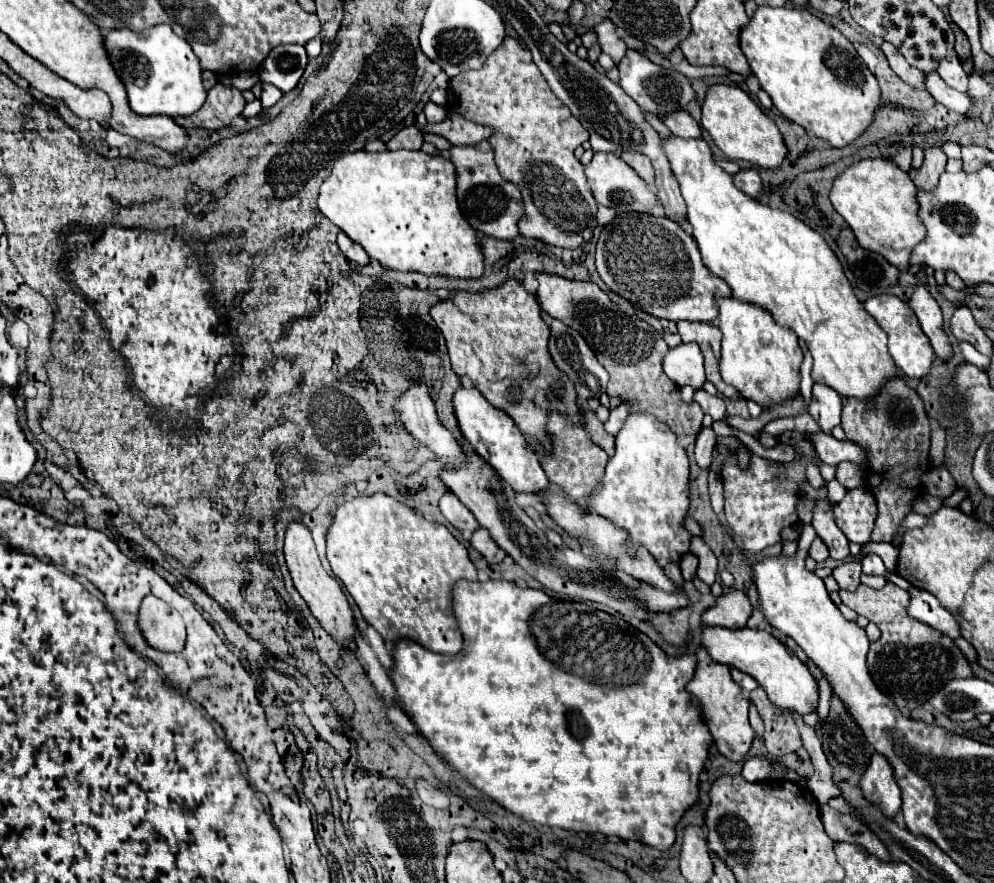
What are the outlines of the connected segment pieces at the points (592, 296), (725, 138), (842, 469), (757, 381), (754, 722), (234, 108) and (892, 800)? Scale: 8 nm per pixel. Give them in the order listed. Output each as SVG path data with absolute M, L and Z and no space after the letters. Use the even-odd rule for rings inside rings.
M538 273L538 303L544 313L576 329L592 347L598 361L610 373L608 395L632 403L630 413L652 413L658 421L666 423L676 435L696 437L702 429L702 409L694 403L684 403L676 383L662 371L662 359L668 353L662 333L638 317L628 317L618 311L618 305L596 285L586 281L570 281L558 275Z
M728 85L710 87L702 105L702 127L712 135L714 143L728 159L750 161L764 169L776 169L788 155L782 133L776 123L762 113L762 109L740 89Z
M838 463L836 465L836 479L846 489L854 489L854 487L864 487L866 473L856 463Z
M730 297L720 299L718 309L718 323L724 335L720 355L722 379L736 387L744 399L758 403L762 409L782 405L784 401L800 395L800 365L804 355L796 335L786 327L776 325L768 311L752 303L742 303Z
M753 704L749 707L749 721L754 729L756 736L761 737L764 734L764 725L763 722Z
M218 83L208 91L208 99L200 107L200 111L196 111L192 117L182 117L182 119L176 117L176 123L186 129L202 127L202 129L216 131L228 127L232 119L242 113L244 105L246 101L238 89Z
M878 753L872 755L872 761L860 779L860 789L864 799L876 805L888 819L894 819L900 811L900 789L886 757L880 757Z

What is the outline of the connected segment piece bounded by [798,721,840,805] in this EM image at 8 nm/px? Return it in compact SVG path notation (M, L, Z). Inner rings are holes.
M798 721L798 727L800 727L804 747L810 753L810 759L814 765L814 775L806 779L806 785L808 785L810 793L816 797L816 801L820 805L824 805L830 799L840 795L840 787L834 781L834 773L832 773L832 767L830 767L824 751L822 751L820 739L814 735L814 727L806 727L802 721Z

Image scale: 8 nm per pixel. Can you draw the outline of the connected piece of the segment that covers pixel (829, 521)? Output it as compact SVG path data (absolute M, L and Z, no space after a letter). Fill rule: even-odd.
M818 501L816 503L812 525L814 525L818 537L826 543L832 559L842 561L842 559L846 559L850 555L848 539L838 529L838 525L834 523L834 519L832 519L832 505L828 505L828 501Z

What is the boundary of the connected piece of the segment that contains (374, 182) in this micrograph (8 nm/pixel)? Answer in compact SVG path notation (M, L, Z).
M354 151L354 153L346 153L342 155L334 167L330 177L320 185L320 197L318 197L318 207L322 211L322 215L326 215L334 225L338 225L352 241L356 241L358 245L364 247L364 251L380 261L384 267L388 269L396 269L396 271L416 271L422 275L444 275L448 279L478 279L484 273L484 255L482 255L482 247L478 241L476 231L470 227L470 223L464 219L460 207L458 207L458 199L456 199L456 169L452 165L450 159L444 157L432 157L426 155L422 151L382 151L382 153L368 153L368 151Z

